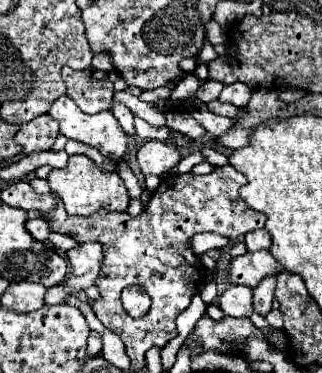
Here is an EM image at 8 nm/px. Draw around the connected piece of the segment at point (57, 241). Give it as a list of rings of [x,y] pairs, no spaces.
[[[51,233],[47,241],[49,241],[55,249],[59,249],[59,251],[69,251],[69,249],[73,249],[73,247],[77,245],[69,235],[61,235],[61,233]]]

